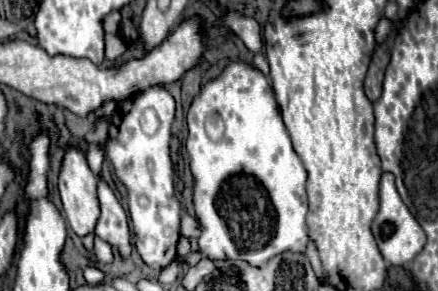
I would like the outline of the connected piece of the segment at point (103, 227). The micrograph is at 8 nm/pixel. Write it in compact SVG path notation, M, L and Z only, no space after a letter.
M99 182L97 188L99 204L101 204L101 216L95 226L95 234L103 238L107 244L111 244L121 258L127 258L131 254L131 236L129 236L129 220L125 210L121 208L119 200L115 198L113 190Z

